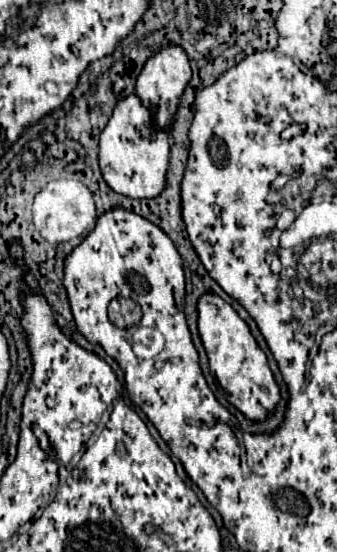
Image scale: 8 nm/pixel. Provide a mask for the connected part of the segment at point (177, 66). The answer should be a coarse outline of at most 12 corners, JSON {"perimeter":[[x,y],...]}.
{"perimeter":[[182,46],[146,60],[136,94],[160,128],[170,128],[192,76]]}

